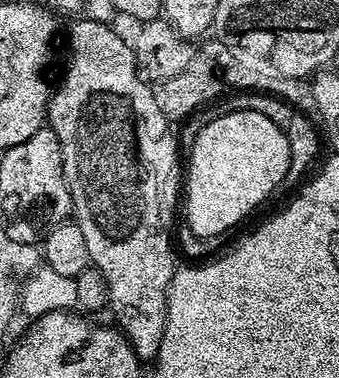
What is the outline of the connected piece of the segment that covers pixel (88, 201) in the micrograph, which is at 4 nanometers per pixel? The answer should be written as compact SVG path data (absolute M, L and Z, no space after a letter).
M90 16L80 17L71 26L71 31L67 34L67 42L71 45L71 55L67 58L67 67L63 70L63 79L59 82L59 87L52 89L49 94L47 104L46 121L49 129L57 136L61 144L61 160L63 161L63 179L67 181L67 187L71 193L71 204L73 207L73 221L81 228L85 235L85 244L89 248L91 265L96 266L105 276L107 281L107 297L109 299L109 310L115 313L115 318L119 321L118 329L122 332L131 345L131 349L140 358L140 361L147 362L156 359L159 354L161 340L164 336L164 328L167 326L167 290L171 286L171 277L175 275L177 261L175 262L175 250L171 247L171 230L167 227L167 222L175 218L175 201L181 198L181 154L175 147L175 138L171 135L172 127L169 125L167 117L157 108L155 91L145 81L139 73L139 67L135 65L135 52L130 41L126 42L117 31L114 25L97 22Z

